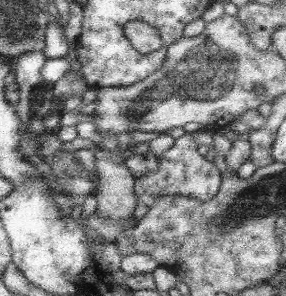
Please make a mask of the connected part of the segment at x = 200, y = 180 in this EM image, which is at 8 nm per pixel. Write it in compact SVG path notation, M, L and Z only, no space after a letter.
M191 133L175 138L172 146L163 153L163 157L156 158L159 167L155 171L143 173L133 180L135 200L149 208L149 205L165 195L185 196L205 202L218 190L221 182L221 173L211 162L197 152L197 141Z

